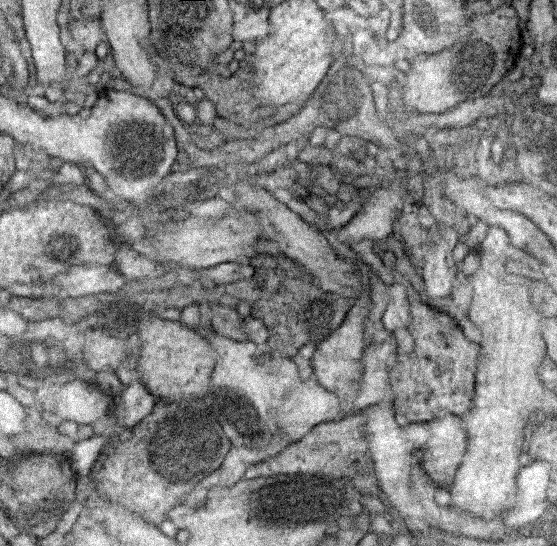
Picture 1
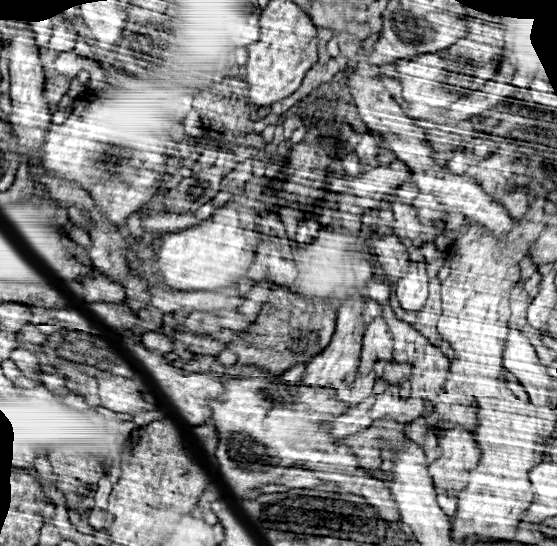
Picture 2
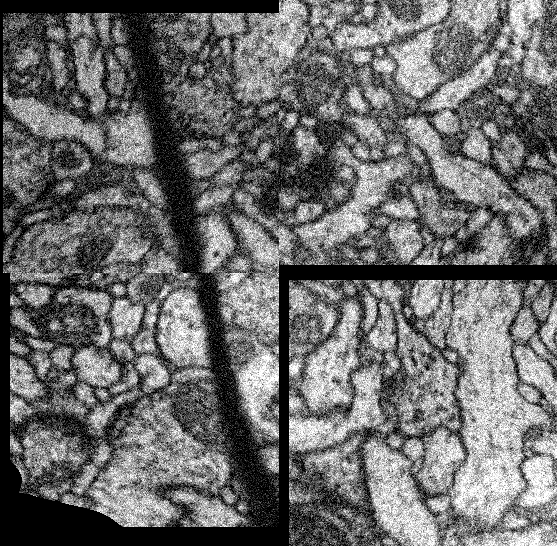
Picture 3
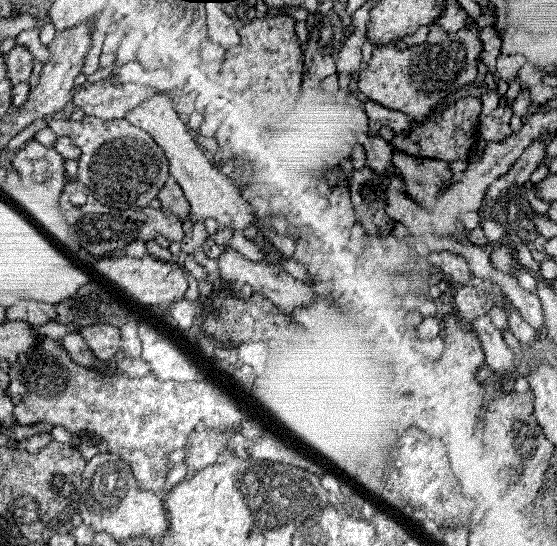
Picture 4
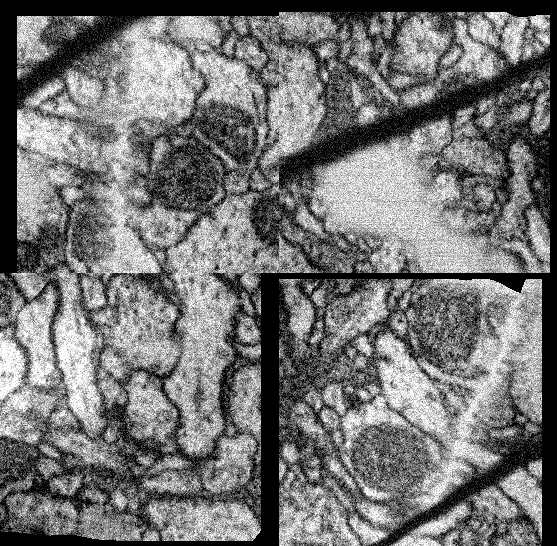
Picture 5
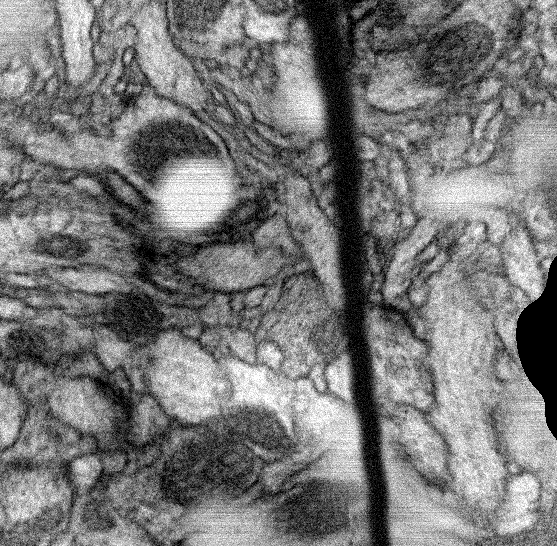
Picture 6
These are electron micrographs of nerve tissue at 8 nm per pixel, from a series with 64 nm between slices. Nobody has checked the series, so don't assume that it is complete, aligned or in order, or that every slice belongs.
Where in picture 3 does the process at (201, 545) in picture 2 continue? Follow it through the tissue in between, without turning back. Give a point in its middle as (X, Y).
(212, 517)

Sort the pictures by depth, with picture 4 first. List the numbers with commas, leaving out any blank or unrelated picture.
4, 5, 6, 1, 3, 2

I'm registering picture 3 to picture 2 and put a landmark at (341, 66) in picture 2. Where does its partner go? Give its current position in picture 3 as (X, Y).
(338, 47)

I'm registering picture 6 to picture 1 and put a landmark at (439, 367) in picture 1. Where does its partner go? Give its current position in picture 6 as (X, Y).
(391, 364)

